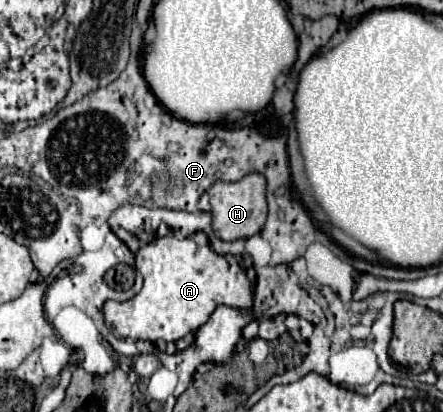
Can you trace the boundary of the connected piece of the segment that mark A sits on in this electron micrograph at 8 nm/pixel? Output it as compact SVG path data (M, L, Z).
M161 237L135 253L135 267L143 275L141 291L123 303L105 301L105 325L123 339L177 341L189 331L197 331L217 305L249 309L253 293L243 267L231 257L217 255L209 245L197 245L193 239Z

